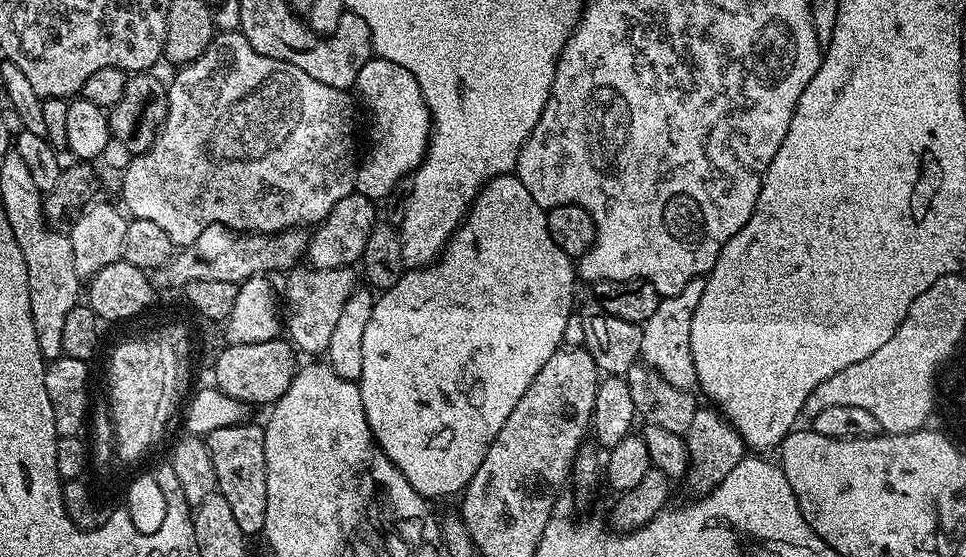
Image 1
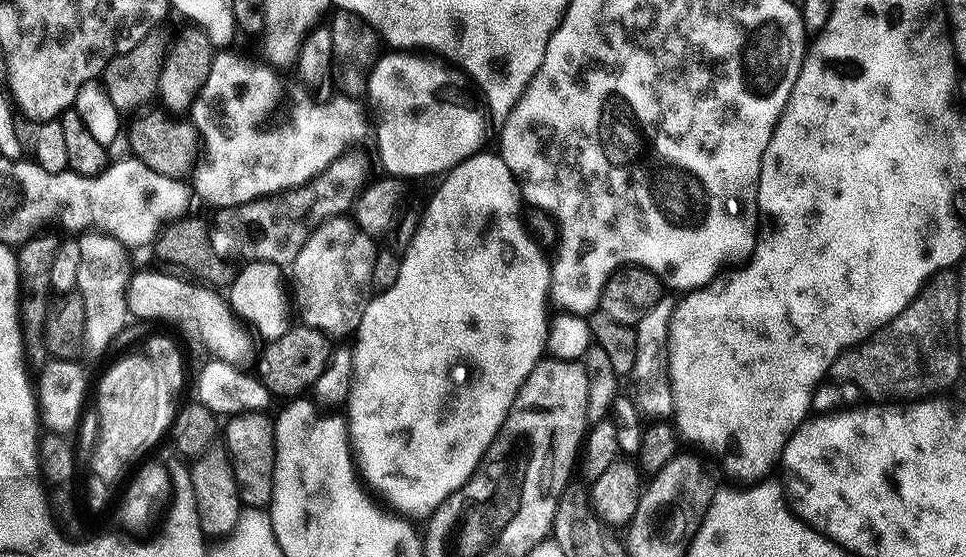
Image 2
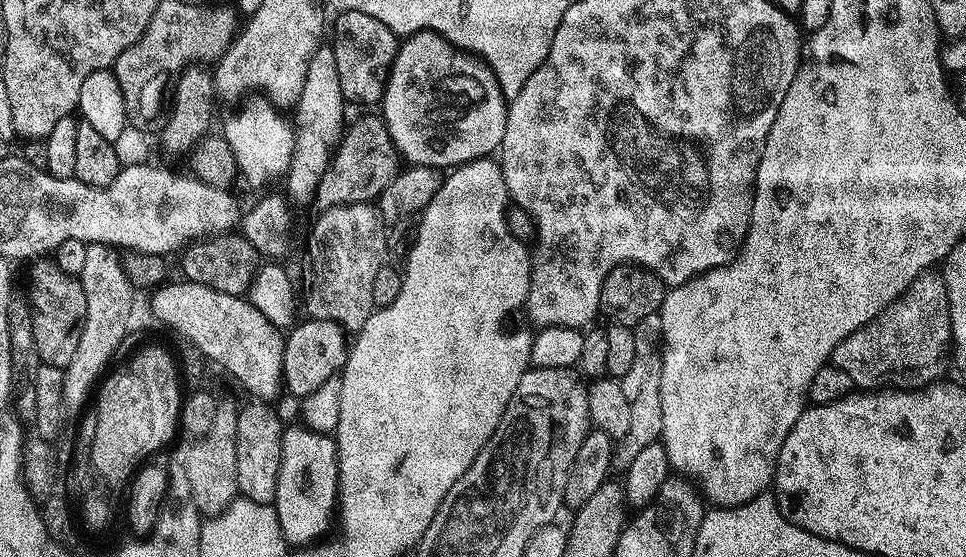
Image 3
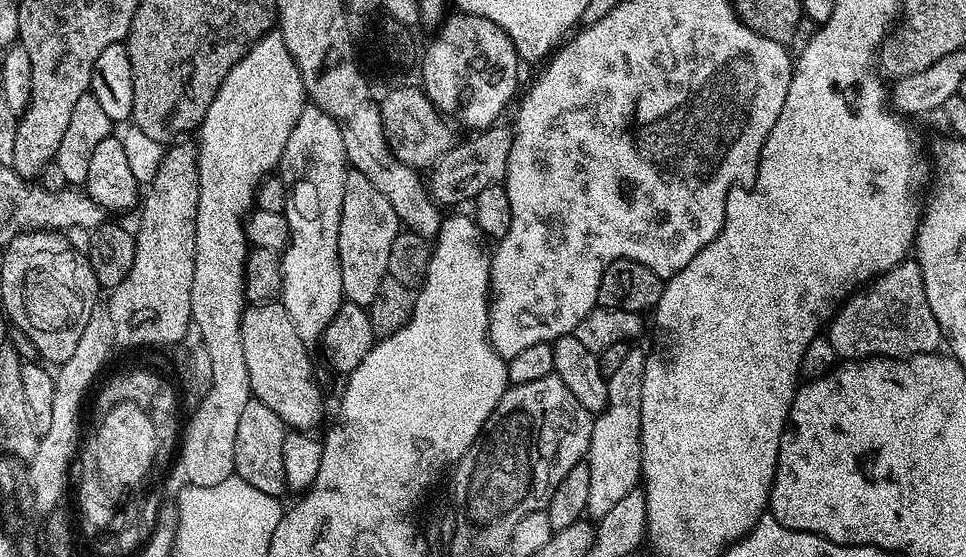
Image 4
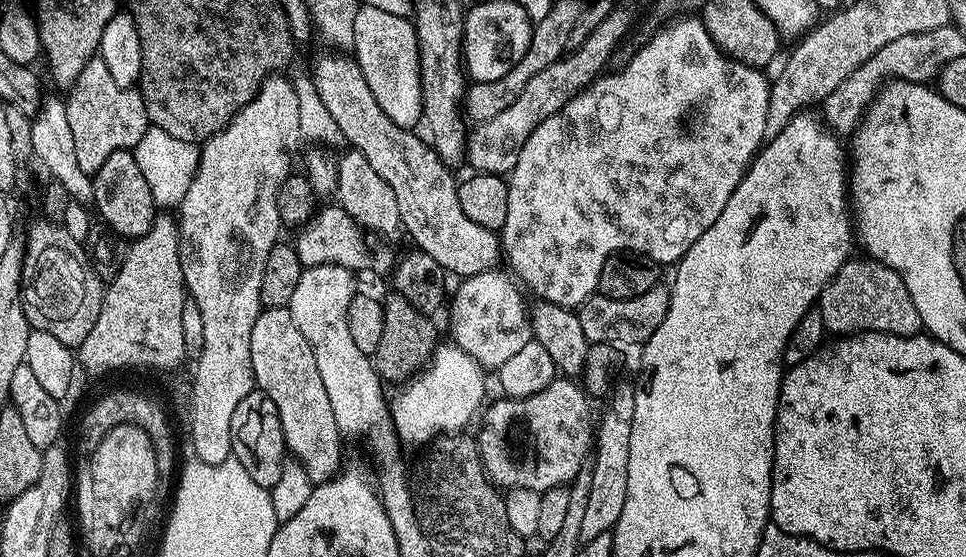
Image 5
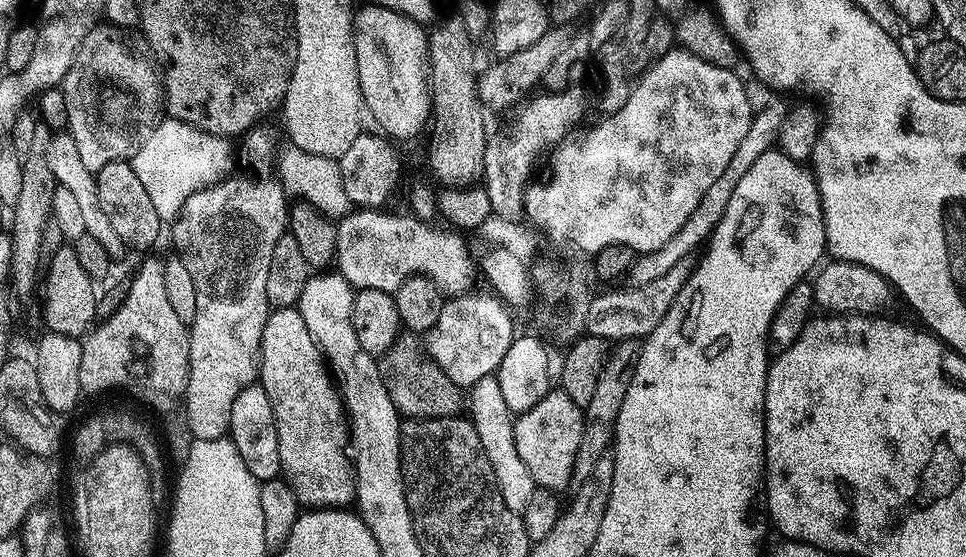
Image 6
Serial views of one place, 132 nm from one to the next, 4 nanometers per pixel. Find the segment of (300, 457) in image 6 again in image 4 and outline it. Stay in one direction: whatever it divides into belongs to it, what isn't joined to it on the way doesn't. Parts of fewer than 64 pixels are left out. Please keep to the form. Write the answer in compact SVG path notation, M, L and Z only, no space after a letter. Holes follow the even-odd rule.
M283 303L254 304L244 309L240 323L242 354L246 354L246 374L250 374L253 397L261 400L289 429L312 432L324 420L324 396L312 373L309 345L298 338L290 314Z

